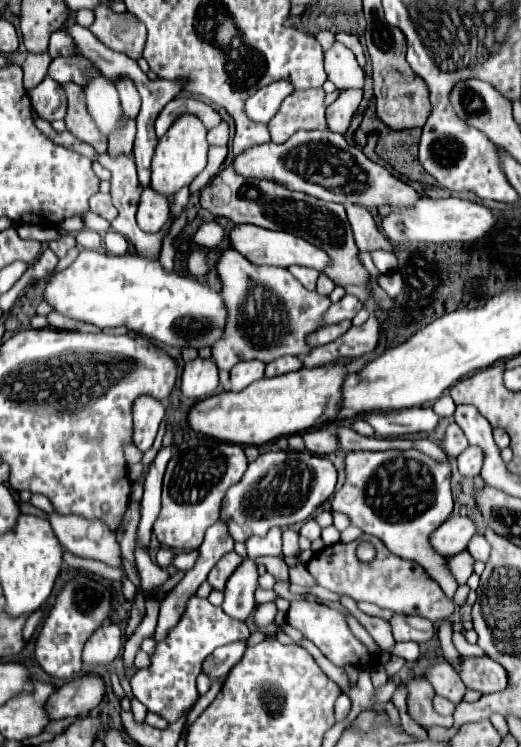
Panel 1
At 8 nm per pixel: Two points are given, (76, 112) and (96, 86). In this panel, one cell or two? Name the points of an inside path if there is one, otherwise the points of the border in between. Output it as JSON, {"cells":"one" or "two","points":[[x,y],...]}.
{"cells":"two","points":[[82,87],[87,112],[89,112],[90,117],[94,120],[94,125],[99,129],[100,135],[103,135],[107,141],[106,151]]}

